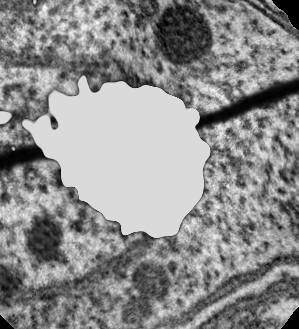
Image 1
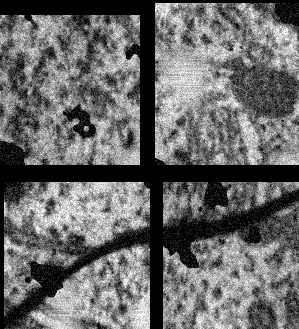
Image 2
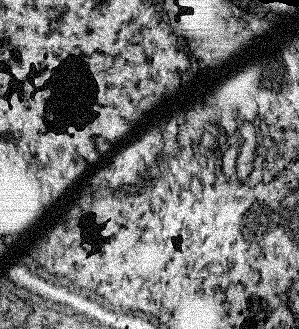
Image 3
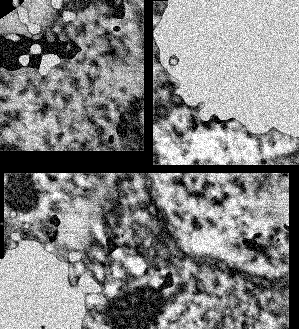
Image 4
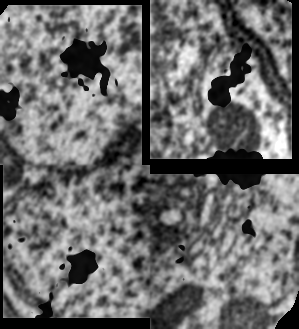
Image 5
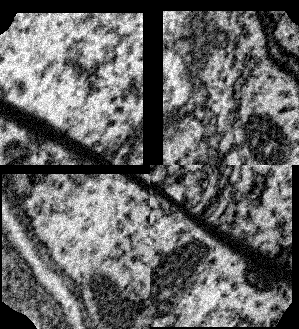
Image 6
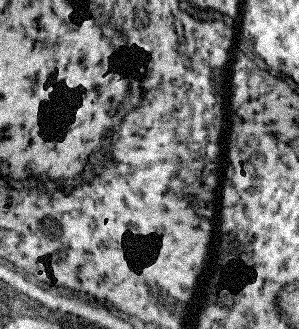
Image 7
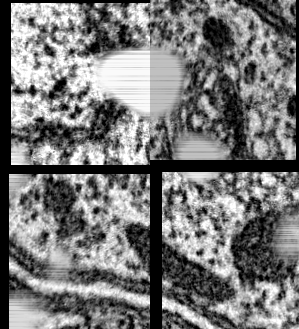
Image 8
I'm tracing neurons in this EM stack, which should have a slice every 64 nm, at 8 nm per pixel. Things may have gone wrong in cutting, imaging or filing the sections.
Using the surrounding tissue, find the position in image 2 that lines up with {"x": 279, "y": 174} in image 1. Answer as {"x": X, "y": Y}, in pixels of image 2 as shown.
{"x": 215, "y": 276}

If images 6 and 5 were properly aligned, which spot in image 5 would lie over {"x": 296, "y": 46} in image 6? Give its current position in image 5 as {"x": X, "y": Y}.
{"x": 249, "y": 32}

